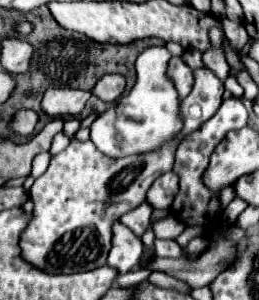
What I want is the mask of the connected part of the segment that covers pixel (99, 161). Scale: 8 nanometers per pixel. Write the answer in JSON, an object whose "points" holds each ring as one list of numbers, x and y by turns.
{"points":[[195,68,193,76,195,76,193,90,181,102,183,128,173,140,167,140,165,144,157,146,151,152,145,152,139,156,127,156,127,158,109,158,109,156,97,152,97,148,93,148,91,140,87,140,87,142,71,140,71,144,63,152,59,152,57,156,51,158,47,172,43,176,39,176,29,190,31,200,35,204,33,206,33,220,27,224,27,228,23,230,23,234,19,238,21,254,29,264,33,264,35,268,39,268,47,274,77,274,77,272,87,272,87,270,95,270,95,268,105,266,107,254,111,248,113,220,117,220,121,214,129,212,131,208,135,208,137,204,141,204,145,200,145,194,147,194,149,186,155,182,155,178,159,178,161,174,165,174,173,168,177,144,185,136,189,136,191,132,201,128,203,122,207,122,221,106,223,82,209,68]]}

